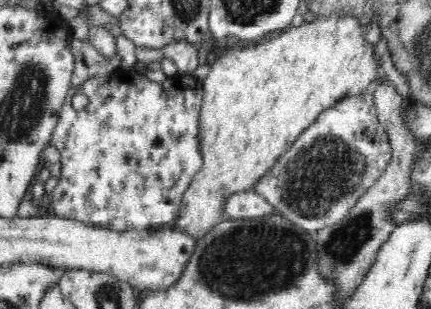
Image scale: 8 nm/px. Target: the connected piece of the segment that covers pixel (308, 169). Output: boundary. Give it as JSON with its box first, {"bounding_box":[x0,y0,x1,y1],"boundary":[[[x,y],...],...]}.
{"bounding_box":[252,88,390,233],"boundary":[[[372,88],[356,95],[348,95],[334,106],[320,111],[315,121],[298,135],[294,144],[276,160],[252,190],[272,204],[283,218],[304,230],[314,233],[334,226],[338,221],[342,221],[357,201],[371,189],[376,178],[380,179],[380,174],[386,172],[390,146],[382,148],[382,142],[386,144],[384,133],[384,127],[378,121]]]}

